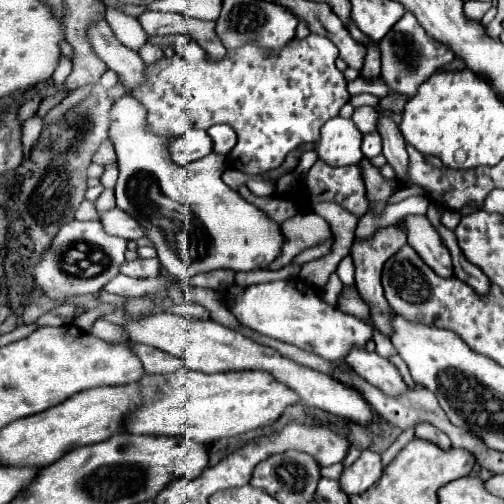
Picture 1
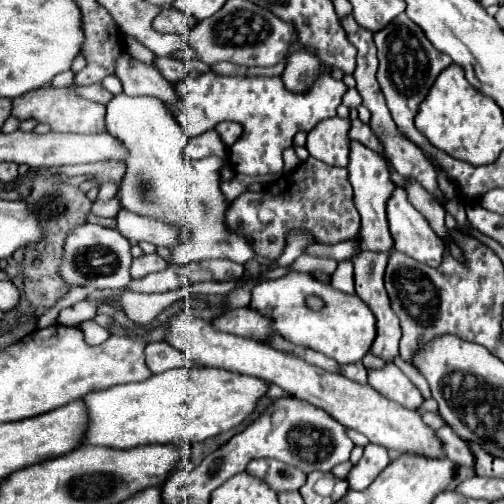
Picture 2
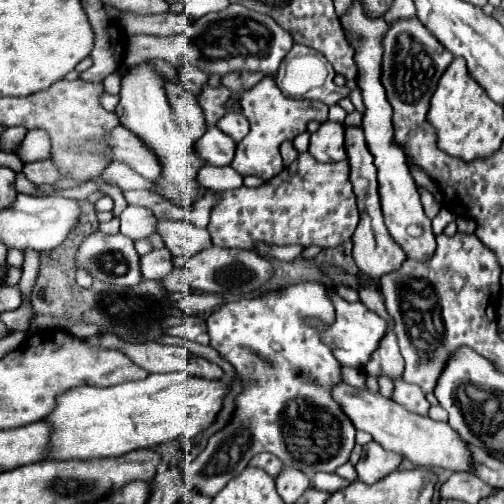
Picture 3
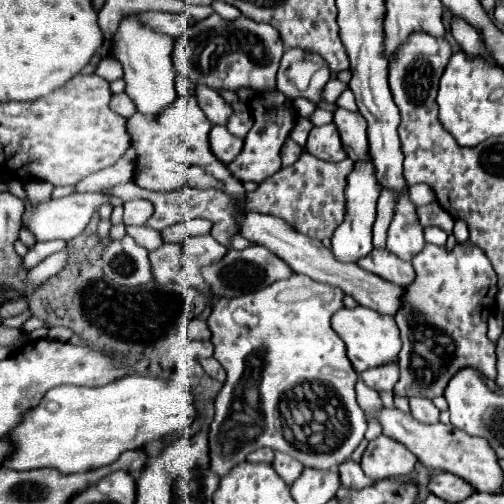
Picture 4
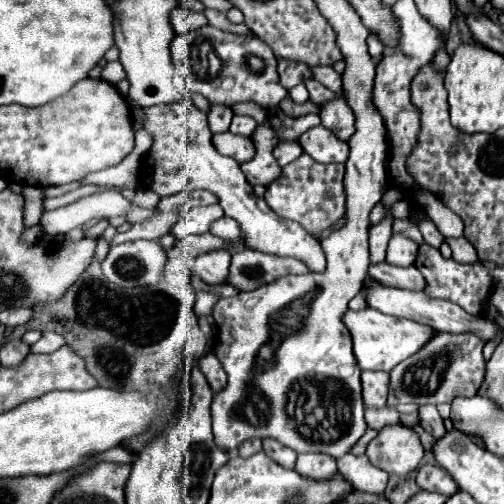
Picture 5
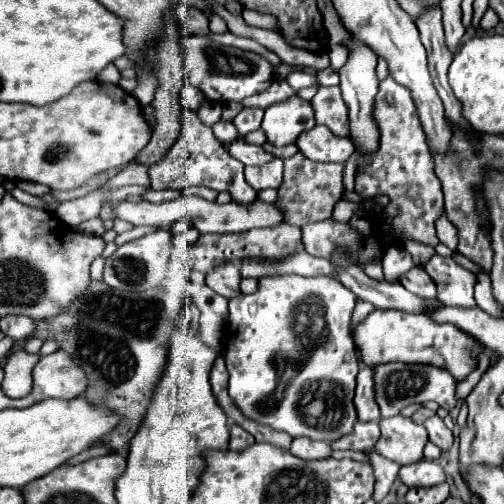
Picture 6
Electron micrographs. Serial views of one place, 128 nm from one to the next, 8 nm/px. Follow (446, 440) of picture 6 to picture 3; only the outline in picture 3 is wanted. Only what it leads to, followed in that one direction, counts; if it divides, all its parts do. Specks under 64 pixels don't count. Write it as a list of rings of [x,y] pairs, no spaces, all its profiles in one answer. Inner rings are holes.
[[[396,378],[394,380],[394,390],[392,390],[392,396],[390,396],[394,402],[402,404],[404,408],[408,408],[410,412],[416,412],[416,414],[428,414],[428,400],[424,396],[424,392],[420,392],[420,388],[416,388],[414,384],[408,384],[404,382],[402,378]]]

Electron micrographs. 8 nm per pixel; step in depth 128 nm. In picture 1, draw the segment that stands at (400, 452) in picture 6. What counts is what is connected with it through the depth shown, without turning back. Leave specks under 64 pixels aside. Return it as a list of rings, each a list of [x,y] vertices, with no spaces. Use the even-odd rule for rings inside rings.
[[[362,452],[360,458],[350,466],[344,468],[340,474],[340,490],[348,496],[356,496],[366,492],[378,478],[382,476],[382,462],[380,454],[376,452]]]

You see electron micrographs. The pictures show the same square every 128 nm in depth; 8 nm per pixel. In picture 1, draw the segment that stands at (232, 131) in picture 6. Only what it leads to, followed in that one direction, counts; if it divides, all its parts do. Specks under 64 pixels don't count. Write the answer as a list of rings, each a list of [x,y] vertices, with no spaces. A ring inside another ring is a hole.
[[[150,40],[138,50],[138,54],[140,54],[140,58],[146,62],[146,64],[154,64],[154,62],[158,62],[164,54],[162,54],[162,48],[160,46],[156,46],[156,44],[152,44]]]

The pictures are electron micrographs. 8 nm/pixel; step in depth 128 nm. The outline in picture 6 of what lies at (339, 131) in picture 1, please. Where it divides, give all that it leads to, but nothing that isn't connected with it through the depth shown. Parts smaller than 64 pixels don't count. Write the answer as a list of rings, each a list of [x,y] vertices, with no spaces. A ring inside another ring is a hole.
[[[316,126],[300,134],[296,146],[314,162],[346,162],[354,152],[350,138],[334,136],[326,126]]]

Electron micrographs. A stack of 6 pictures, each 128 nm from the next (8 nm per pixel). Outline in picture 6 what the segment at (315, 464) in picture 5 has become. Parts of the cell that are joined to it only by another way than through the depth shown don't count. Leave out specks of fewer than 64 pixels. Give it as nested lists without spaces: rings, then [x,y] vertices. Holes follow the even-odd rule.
[[[296,438],[292,440],[292,448],[290,452],[302,460],[324,460],[330,458],[332,448],[326,442],[316,442],[316,440],[308,440],[308,438]]]

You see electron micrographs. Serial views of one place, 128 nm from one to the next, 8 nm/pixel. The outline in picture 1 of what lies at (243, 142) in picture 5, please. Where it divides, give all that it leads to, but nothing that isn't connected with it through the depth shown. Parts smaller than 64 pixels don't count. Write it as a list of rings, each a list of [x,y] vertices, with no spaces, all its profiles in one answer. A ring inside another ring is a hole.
[[[188,130],[184,136],[172,138],[168,142],[168,154],[174,164],[186,166],[200,160],[212,152],[212,138],[204,130]]]

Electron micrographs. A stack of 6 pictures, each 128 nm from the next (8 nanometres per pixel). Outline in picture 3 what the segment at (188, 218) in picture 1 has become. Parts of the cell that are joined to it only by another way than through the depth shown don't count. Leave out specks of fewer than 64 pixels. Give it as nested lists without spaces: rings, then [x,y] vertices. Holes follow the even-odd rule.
[[[150,62],[140,64],[130,70],[128,76],[122,78],[122,90],[120,90],[120,102],[116,106],[116,116],[124,128],[134,132],[146,148],[150,148],[162,166],[162,176],[156,180],[150,188],[150,192],[170,200],[172,204],[182,206],[184,210],[190,210],[198,198],[206,194],[206,188],[198,182],[198,170],[204,166],[204,162],[198,158],[198,154],[192,148],[192,142],[186,138],[186,134],[180,132],[180,124],[176,124],[176,116],[166,100],[164,92],[164,80],[156,72]]]

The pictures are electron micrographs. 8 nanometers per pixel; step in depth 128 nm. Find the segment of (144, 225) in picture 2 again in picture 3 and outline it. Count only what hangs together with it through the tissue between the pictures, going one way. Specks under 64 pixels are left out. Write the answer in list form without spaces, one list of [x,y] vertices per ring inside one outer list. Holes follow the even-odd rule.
[[[156,220],[156,234],[162,236],[166,248],[174,256],[190,258],[196,252],[210,248],[210,234],[208,230],[196,228],[190,220]]]

